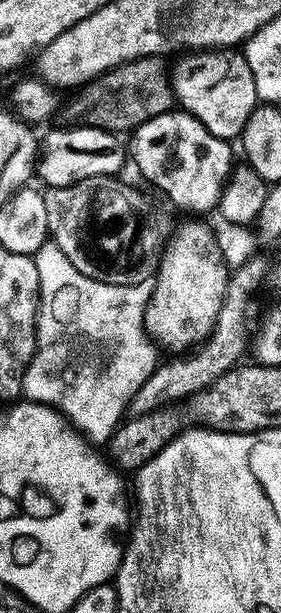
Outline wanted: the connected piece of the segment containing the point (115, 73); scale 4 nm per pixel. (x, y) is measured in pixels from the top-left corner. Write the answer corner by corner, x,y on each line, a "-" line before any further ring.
143,57
137,61
128,61
97,77
89,86
90,93
84,93
80,97
83,124
120,135
123,129
134,131
142,123
158,115
173,112
177,104
176,90
173,88
174,77
170,72
170,65
168,69
166,62
164,57

